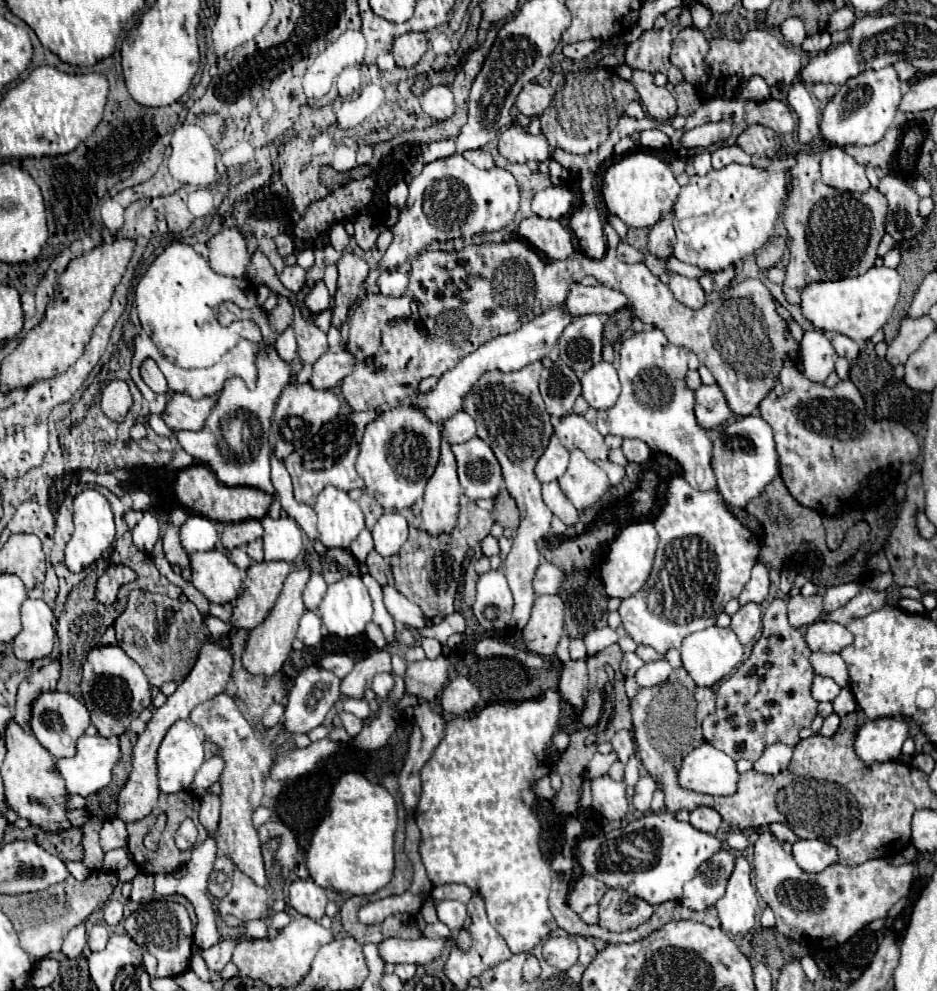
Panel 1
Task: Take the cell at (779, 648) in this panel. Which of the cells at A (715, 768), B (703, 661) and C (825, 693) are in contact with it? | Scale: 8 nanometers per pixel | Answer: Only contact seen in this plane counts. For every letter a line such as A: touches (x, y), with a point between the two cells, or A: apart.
A: touches (721, 750)
B: touches (732, 672)
C: touches (811, 689)

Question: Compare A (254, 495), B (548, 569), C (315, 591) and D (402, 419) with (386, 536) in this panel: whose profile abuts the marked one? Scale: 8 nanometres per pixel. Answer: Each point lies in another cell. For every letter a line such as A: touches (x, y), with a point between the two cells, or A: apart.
A: apart
B: apart
C: apart
D: touches (393, 509)

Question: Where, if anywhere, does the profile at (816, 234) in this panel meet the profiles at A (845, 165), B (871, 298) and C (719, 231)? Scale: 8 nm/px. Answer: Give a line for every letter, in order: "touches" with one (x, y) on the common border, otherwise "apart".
A: touches (833, 186)
B: touches (832, 280)
C: touches (791, 181)

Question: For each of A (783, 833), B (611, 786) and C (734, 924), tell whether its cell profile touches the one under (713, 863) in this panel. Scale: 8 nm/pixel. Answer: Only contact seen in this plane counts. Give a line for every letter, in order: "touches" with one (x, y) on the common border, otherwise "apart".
A: apart
B: apart
C: touches (727, 881)

